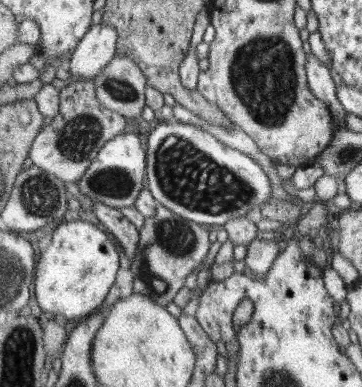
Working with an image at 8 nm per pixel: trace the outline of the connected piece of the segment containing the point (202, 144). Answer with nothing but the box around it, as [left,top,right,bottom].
[145,119,272,227]

